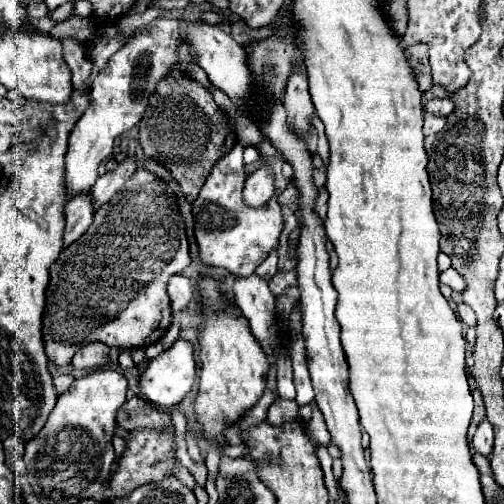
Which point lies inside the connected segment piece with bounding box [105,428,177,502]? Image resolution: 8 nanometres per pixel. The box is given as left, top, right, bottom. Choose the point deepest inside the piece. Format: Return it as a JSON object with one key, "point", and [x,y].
{"point":[149,455]}

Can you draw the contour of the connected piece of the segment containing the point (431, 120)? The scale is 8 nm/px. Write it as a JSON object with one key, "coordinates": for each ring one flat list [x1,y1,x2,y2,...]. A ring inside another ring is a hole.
{"coordinates":[[425,116,425,126,423,126,425,136,441,132,441,128,445,126,445,122,447,122,447,120,445,120,445,118,439,118,439,116]]}

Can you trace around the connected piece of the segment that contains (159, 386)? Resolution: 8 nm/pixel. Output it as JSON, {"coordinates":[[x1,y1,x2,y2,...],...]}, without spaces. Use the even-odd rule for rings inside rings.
{"coordinates":[[177,340,169,350,161,352,157,358,153,358,141,380,139,380,139,388,141,388,141,394,151,400,153,404,161,406,161,408,171,408,171,406,177,406,191,390,193,386,193,380,195,380,195,370,197,370,197,364,195,364,195,348,189,340]]}

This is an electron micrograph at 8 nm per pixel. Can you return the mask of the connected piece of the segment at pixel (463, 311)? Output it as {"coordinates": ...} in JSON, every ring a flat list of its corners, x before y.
{"coordinates":[[463,302,457,306,457,318,468,327,476,326,476,317,473,310]]}

